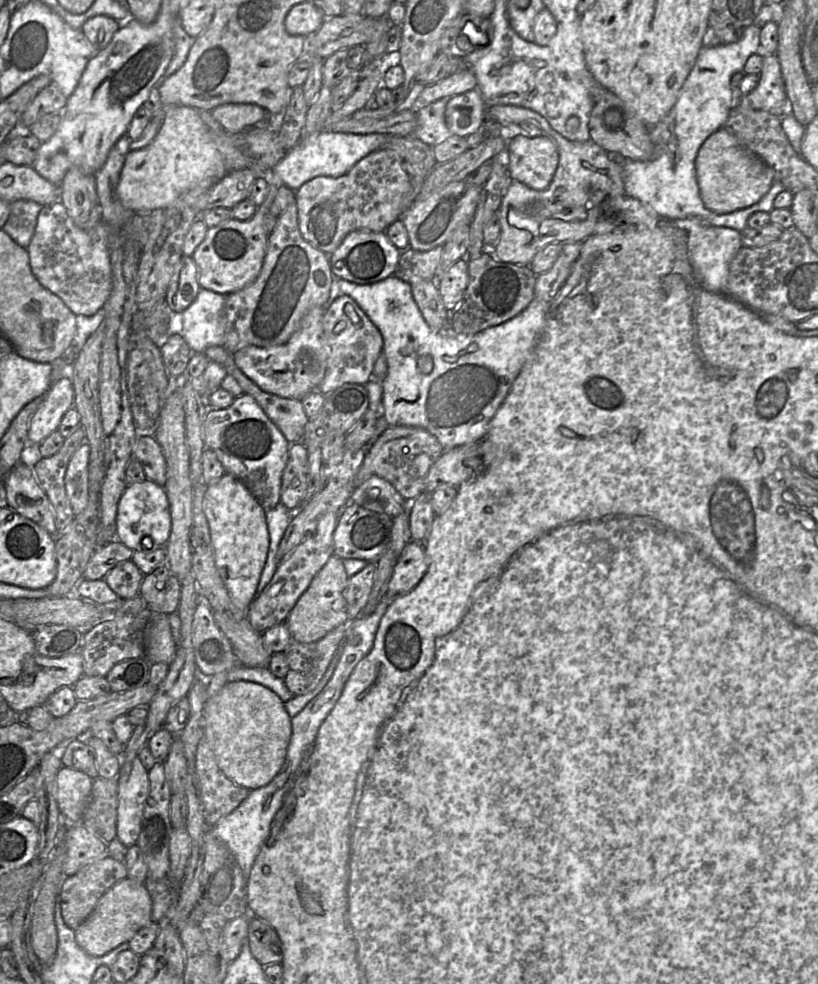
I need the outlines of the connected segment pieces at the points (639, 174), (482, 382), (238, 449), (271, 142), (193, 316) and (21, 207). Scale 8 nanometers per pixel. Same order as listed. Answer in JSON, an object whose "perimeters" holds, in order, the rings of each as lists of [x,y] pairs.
{"perimeters":[[[[765,4],[754,23],[744,28],[743,36],[734,43],[714,47],[702,46],[696,63],[684,82],[674,107],[656,125],[651,127],[654,156],[648,161],[619,159],[624,173],[625,193],[649,205],[658,214],[671,219],[700,217],[708,225],[729,227],[742,231],[749,217],[758,211],[770,212],[775,197],[786,190],[775,180],[768,193],[756,204],[727,214],[717,214],[705,207],[696,177],[695,160],[706,139],[723,128],[735,105],[737,93],[730,81],[735,73],[742,72],[748,58],[761,51],[762,27],[773,19],[772,4]]],[[[394,274],[372,284],[357,284],[335,278],[334,288],[336,294],[351,296],[383,337],[382,352],[387,360],[387,375],[381,381],[382,414],[378,415],[375,432],[368,446],[373,444],[389,425],[424,428],[438,439],[444,451],[482,439],[537,343],[550,303],[534,298],[520,314],[507,322],[474,335],[458,335],[431,329],[414,301],[410,283]]],[[[243,393],[235,397],[233,403],[227,408],[209,408],[203,424],[203,440],[205,447],[216,454],[225,472],[240,480],[265,511],[274,508],[281,501],[281,478],[291,443],[251,395]]],[[[172,105],[163,109],[163,119],[155,139],[145,148],[130,150],[121,171],[115,195],[122,205],[135,212],[151,212],[174,203],[183,193],[196,186],[211,187],[226,175],[243,169],[251,169],[259,175],[270,174],[285,157],[279,132],[263,124],[255,125],[243,132],[231,134],[223,128],[211,129],[201,118],[197,109],[184,105]]],[[[201,288],[193,303],[182,312],[182,336],[193,353],[224,345],[226,296]]],[[[32,200],[11,202],[10,215],[1,228],[18,245],[27,249],[34,234],[37,218],[42,205]]]]}

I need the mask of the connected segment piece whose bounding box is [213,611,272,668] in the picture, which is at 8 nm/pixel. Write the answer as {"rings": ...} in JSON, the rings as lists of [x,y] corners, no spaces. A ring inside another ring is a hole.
{"rings":[[[213,611],[213,614],[242,665],[250,668],[268,666],[272,654],[264,646],[262,633],[256,631],[246,617],[237,621],[228,612]]]}

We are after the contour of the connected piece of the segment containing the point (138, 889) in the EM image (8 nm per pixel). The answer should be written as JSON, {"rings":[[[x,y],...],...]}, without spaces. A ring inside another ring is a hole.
{"rings":[[[129,877],[117,882],[99,899],[90,916],[75,929],[77,944],[89,955],[103,956],[127,943],[152,921],[152,899],[145,884]]]}

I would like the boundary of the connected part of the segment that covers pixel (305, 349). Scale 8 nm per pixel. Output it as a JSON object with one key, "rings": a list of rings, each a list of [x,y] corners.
{"rings":[[[326,307],[311,309],[302,319],[299,329],[282,345],[272,347],[247,346],[233,354],[237,367],[262,390],[284,398],[302,400],[322,382],[328,358],[328,346],[323,332]]]}

